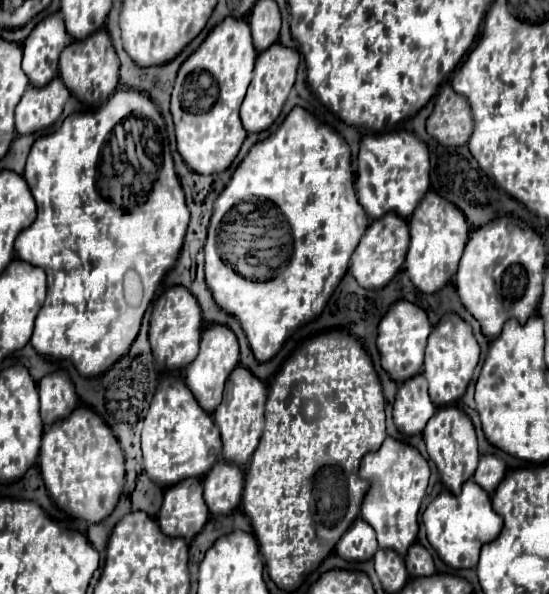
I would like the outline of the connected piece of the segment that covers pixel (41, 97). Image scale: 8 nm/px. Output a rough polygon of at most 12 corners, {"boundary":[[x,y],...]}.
{"boundary":[[60,78],[16,106],[16,132],[52,126],[70,92]]}

